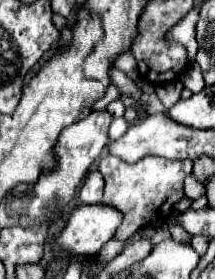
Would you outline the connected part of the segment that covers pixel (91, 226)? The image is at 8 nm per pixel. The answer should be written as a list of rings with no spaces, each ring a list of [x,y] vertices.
[[[79,205],[73,209],[65,229],[57,237],[57,245],[71,255],[95,255],[113,239],[115,231],[123,223],[123,213],[109,205]]]

